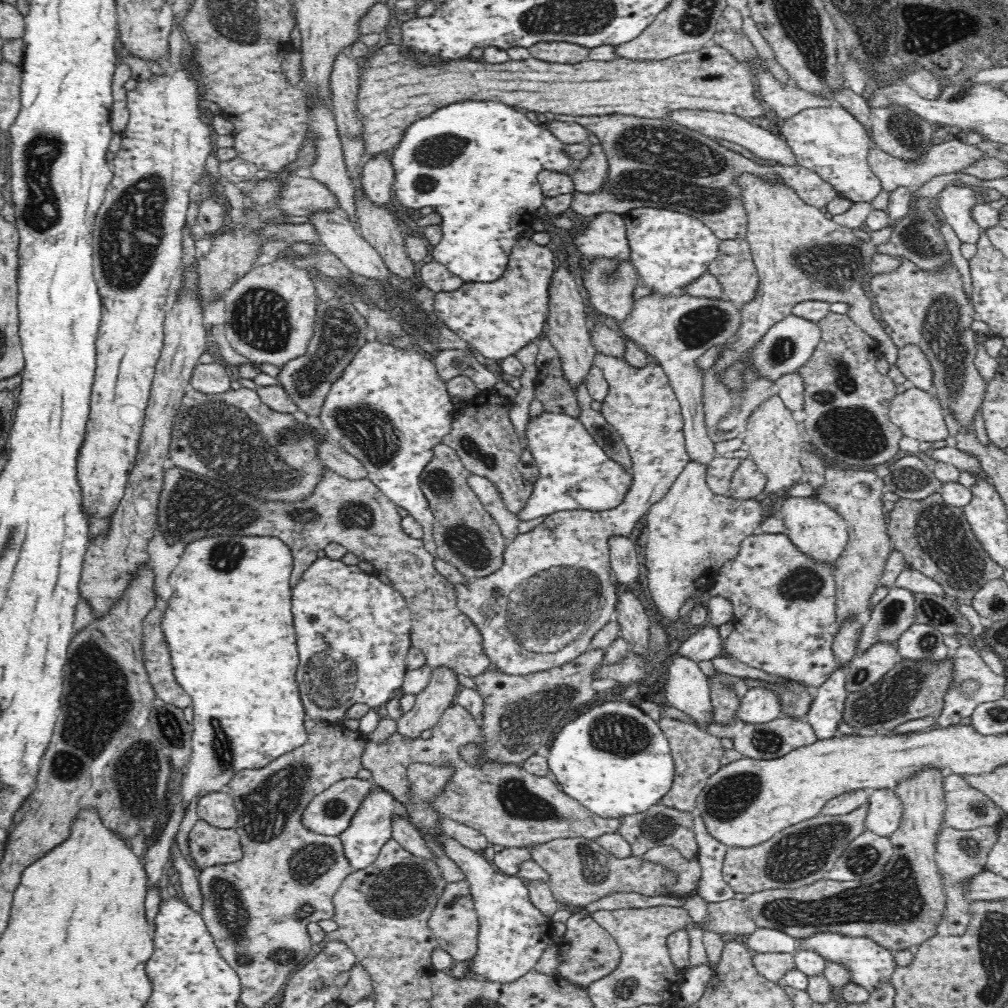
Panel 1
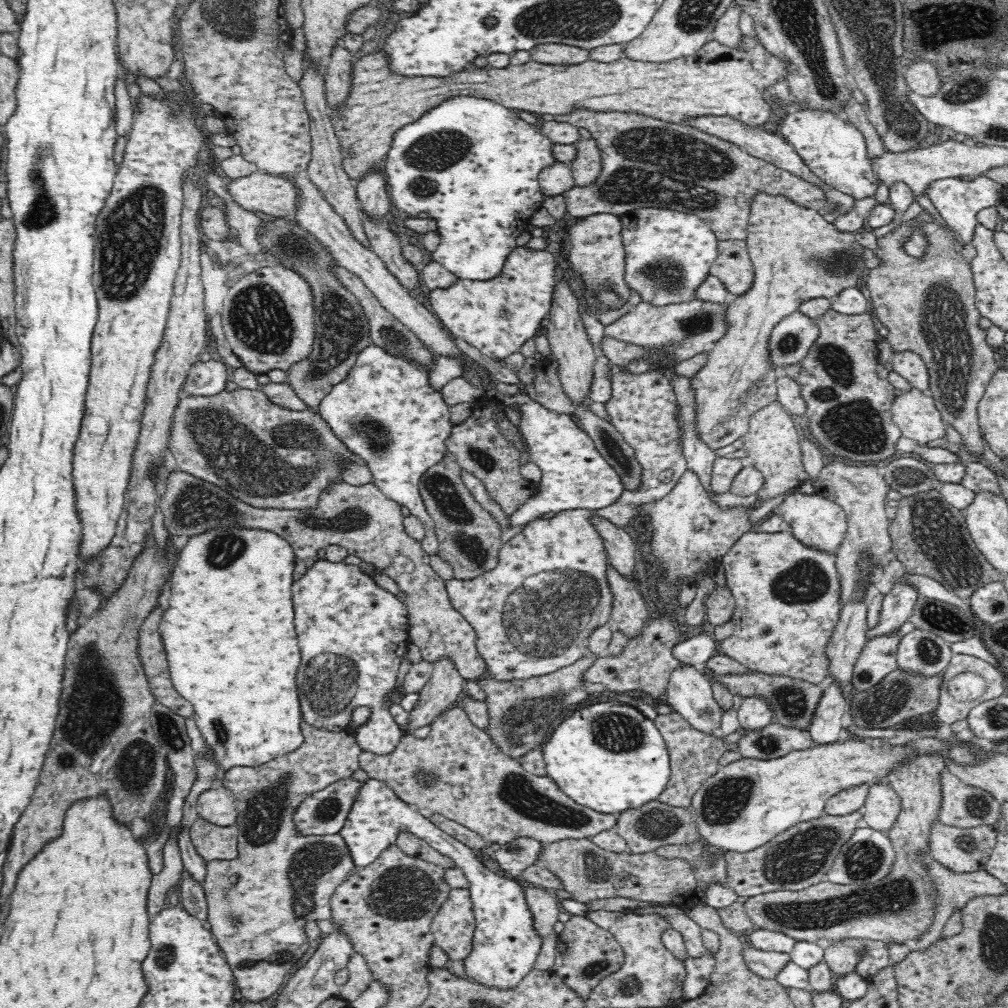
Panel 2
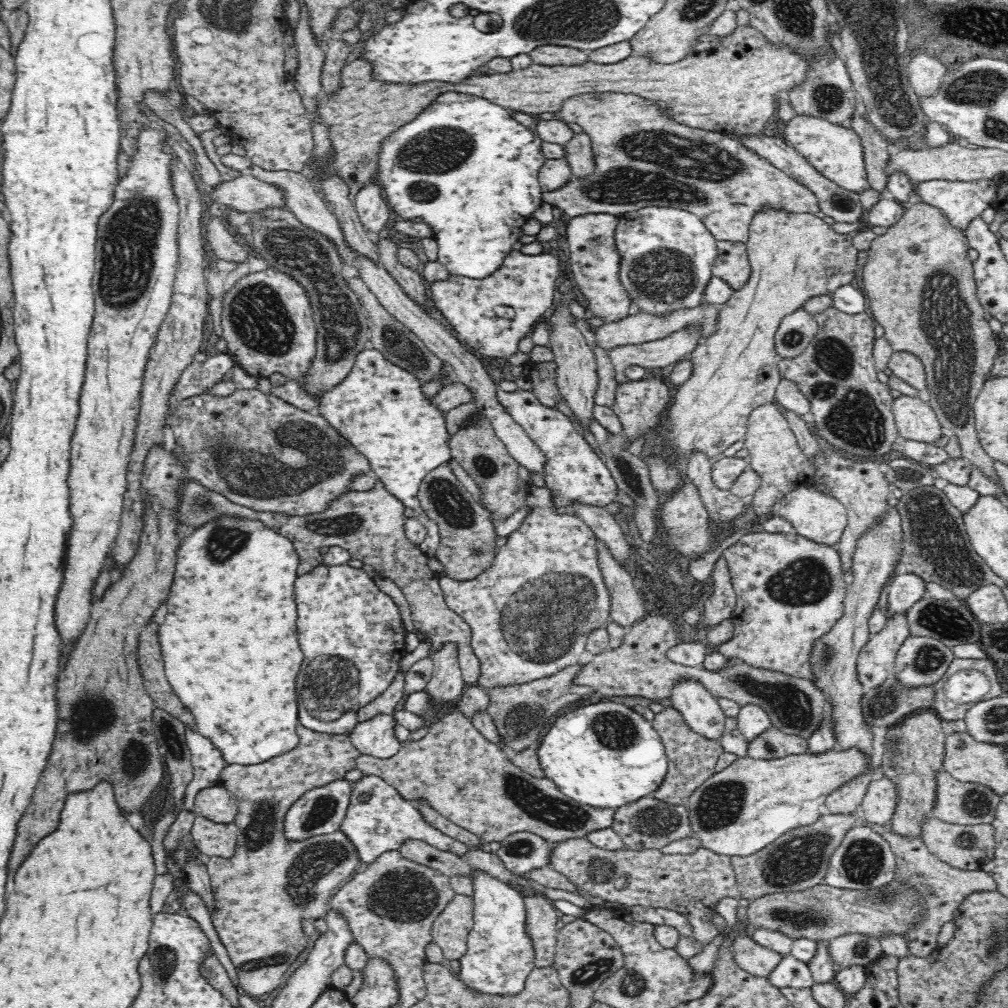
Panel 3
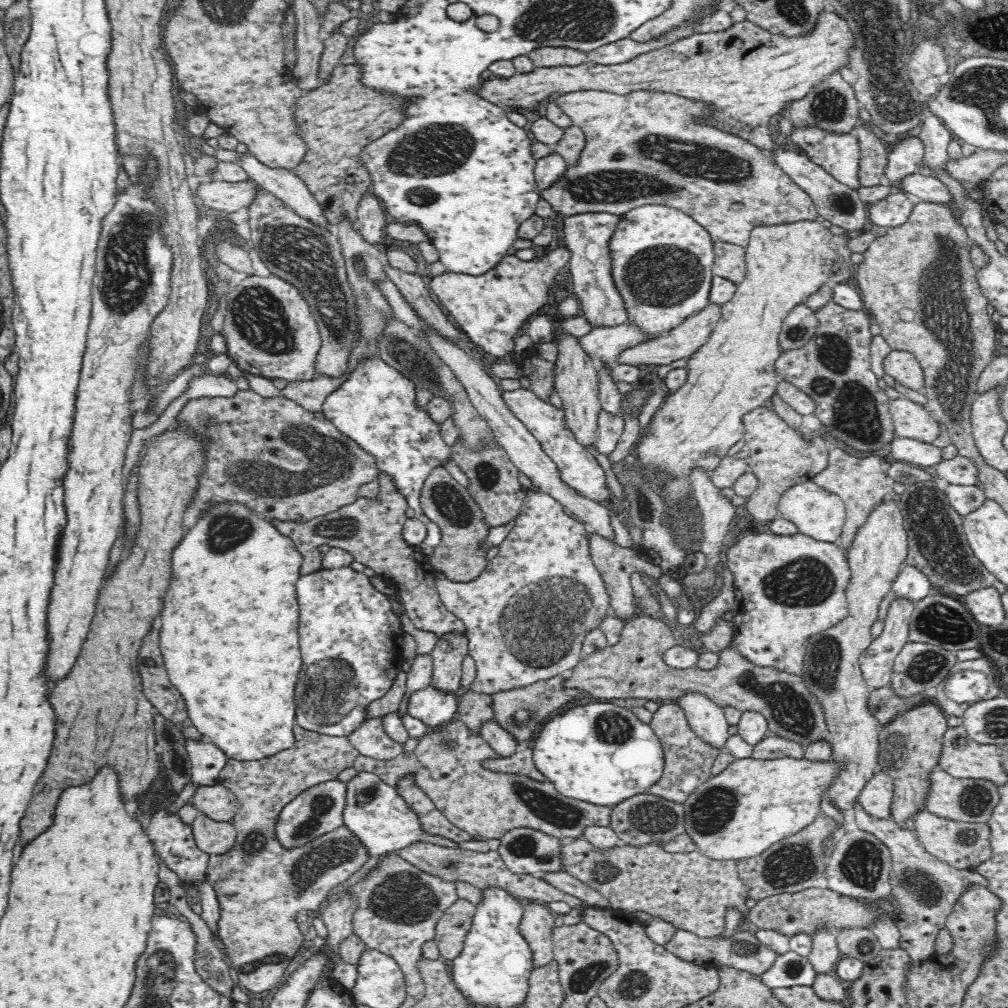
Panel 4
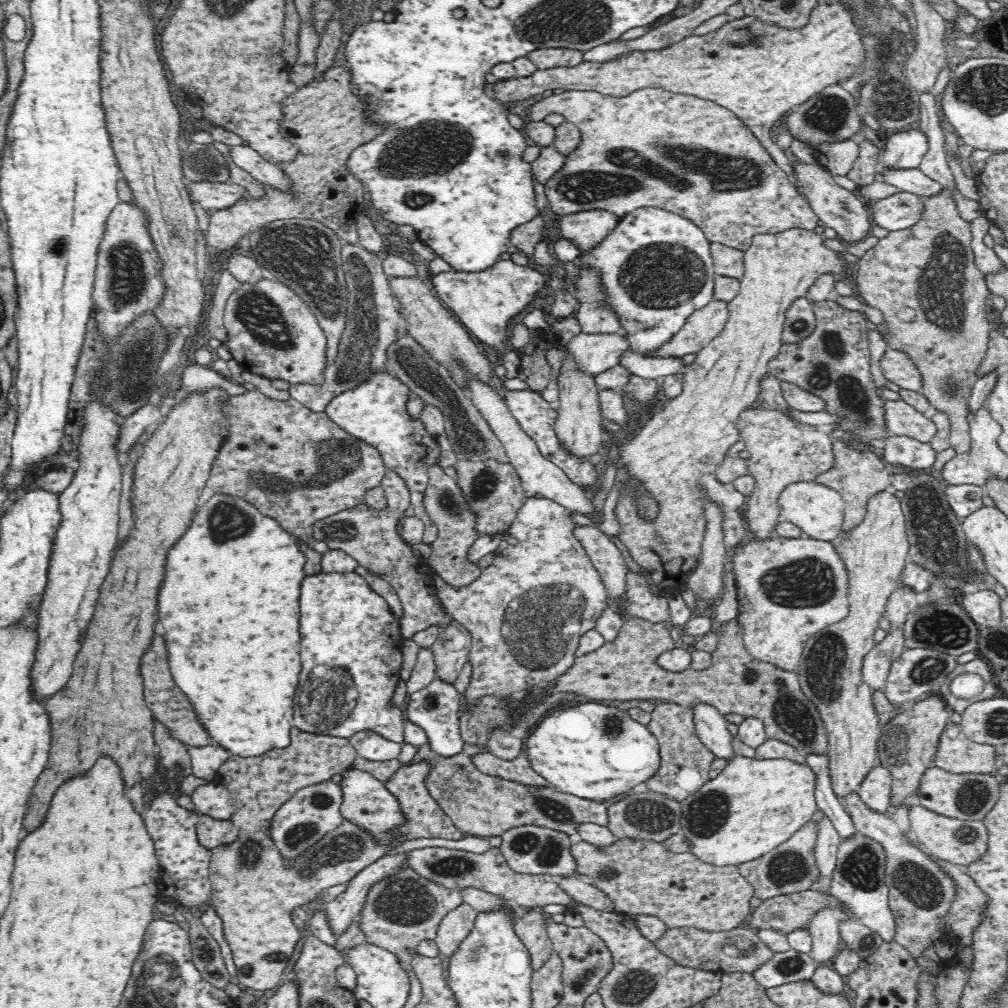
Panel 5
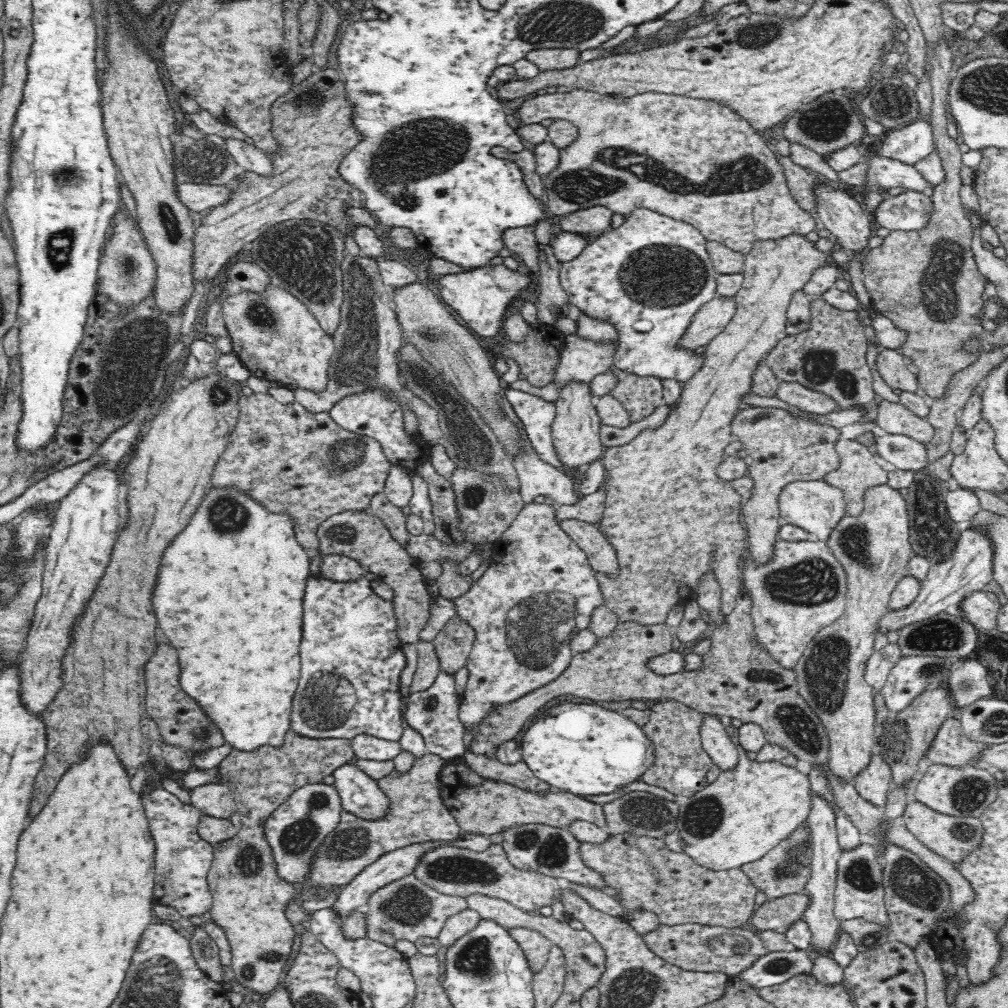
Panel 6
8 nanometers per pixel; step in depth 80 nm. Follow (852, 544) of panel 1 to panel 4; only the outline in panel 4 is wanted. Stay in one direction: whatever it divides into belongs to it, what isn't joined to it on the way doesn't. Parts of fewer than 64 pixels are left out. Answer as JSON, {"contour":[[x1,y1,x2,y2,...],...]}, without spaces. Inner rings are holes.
{"contour":[[835,447,829,450,829,463,827,467,813,478,813,481,818,486,833,492,844,501,846,520,842,527,841,537,842,546,845,549,854,540,858,528,866,522,870,510,892,493,890,489,891,479,883,466,884,460,876,455,866,457,854,456,842,448]]}

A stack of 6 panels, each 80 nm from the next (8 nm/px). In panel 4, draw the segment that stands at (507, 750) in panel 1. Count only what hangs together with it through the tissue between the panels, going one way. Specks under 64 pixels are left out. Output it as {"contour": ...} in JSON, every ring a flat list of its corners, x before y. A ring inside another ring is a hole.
{"contour":[[566,675,554,676,548,680,530,684,526,688,492,694,496,723,513,734,518,744,524,746,550,720,550,716,554,716,554,712,562,712,562,708,566,708,566,704,570,704,570,696,566,696,564,688,564,677]]}

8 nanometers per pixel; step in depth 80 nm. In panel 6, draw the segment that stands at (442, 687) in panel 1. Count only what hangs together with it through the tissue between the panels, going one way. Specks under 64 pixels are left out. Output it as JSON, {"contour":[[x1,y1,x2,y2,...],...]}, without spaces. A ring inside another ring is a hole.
{"contour":[[456,613,433,641,440,667,446,673,456,673,466,666,475,640,475,630]]}

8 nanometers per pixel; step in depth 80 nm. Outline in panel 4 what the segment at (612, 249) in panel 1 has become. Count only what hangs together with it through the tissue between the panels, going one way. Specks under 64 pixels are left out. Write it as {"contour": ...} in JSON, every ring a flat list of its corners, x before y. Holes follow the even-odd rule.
{"contour":[[602,212,578,214,562,220,563,239,571,254,569,263,574,293,580,300,581,316,594,329,626,323,626,309,610,275,610,253,608,253,608,240,616,231,620,220,621,216]]}

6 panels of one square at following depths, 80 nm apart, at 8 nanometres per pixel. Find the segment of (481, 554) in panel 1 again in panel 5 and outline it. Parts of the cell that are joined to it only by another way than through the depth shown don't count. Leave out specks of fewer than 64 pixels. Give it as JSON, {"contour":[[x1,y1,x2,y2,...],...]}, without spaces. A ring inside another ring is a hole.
{"contour":[[438,465,426,468,429,483,424,493,424,504,427,514,437,526,437,536,431,545,434,547,433,555,426,562,439,575,440,579,448,583,452,589,461,589,474,582,481,574,478,565,466,559,471,544,479,537,476,533,476,515,466,505,466,499,456,484,456,480,447,475]]}

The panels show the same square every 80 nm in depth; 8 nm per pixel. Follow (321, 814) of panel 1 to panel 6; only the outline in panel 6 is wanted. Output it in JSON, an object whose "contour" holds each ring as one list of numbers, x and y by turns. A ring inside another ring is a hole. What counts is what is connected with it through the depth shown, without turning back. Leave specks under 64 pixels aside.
{"contour":[[306,784,295,790,270,816,264,824,264,837,270,845,276,872,280,879,294,885,303,885,311,873,313,858,322,841,340,822,341,798,333,785]]}

